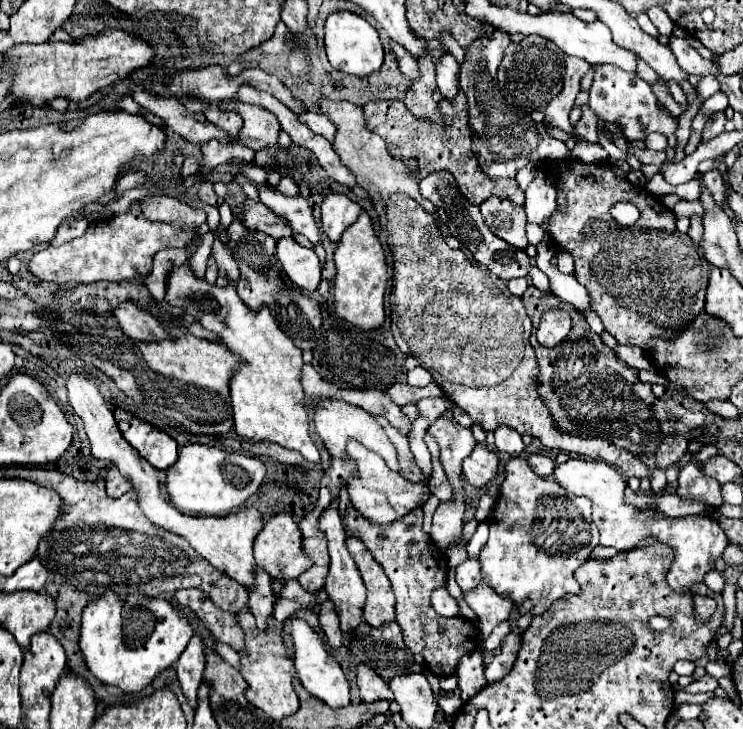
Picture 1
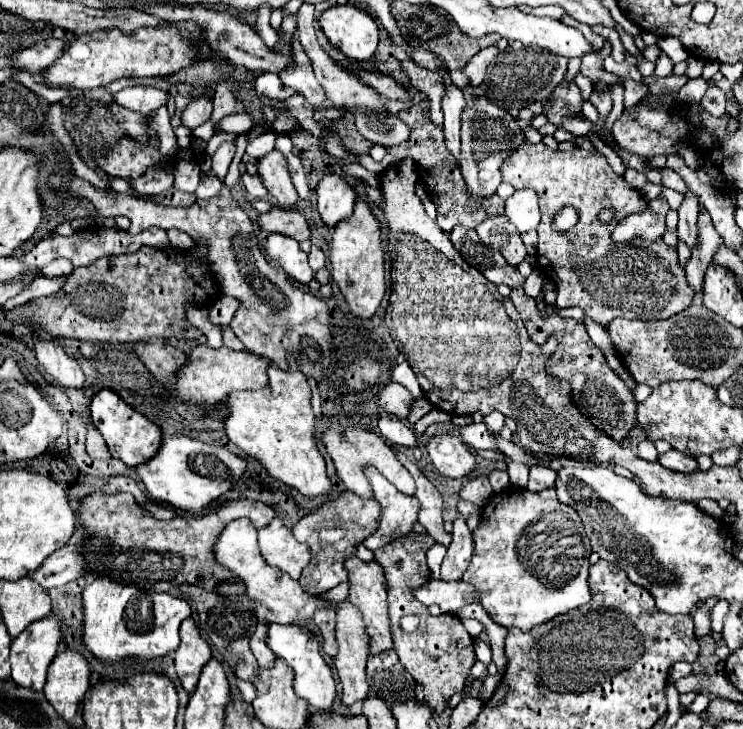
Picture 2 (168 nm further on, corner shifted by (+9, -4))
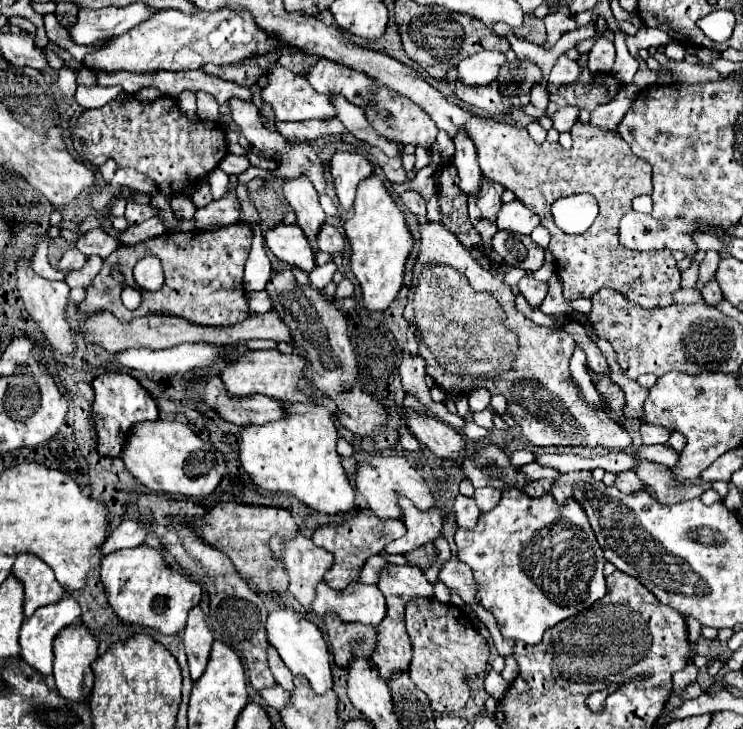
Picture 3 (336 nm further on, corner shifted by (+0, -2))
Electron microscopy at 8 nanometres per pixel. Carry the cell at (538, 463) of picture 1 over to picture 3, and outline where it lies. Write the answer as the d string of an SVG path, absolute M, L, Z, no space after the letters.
M568 472L568 474L558 476L558 478L554 480L554 484L552 484L552 496L554 496L554 500L556 500L558 504L564 504L564 502L572 496L572 486L574 486L574 482L584 480L584 478L586 478L584 474L588 474L588 472L582 472L582 474L578 474L578 472Z

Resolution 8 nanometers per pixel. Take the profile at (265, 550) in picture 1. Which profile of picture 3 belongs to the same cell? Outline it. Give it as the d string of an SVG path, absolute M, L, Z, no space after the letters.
M296 534L292 540L272 536L270 548L274 560L280 562L290 578L288 590L304 608L308 608L316 596L316 584L332 566L334 556L302 534Z

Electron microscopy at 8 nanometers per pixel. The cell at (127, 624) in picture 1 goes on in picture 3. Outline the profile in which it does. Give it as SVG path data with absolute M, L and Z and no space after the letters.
M126 548L112 552L100 562L100 582L110 608L116 612L118 620L126 626L146 626L162 634L178 634L188 612L200 604L202 590L188 576L176 572L164 562L164 548Z

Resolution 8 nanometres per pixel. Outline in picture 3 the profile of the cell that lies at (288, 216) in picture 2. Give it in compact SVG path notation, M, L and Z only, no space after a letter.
M324 224L316 234L316 246L328 254L340 254L344 250L344 236L332 224Z

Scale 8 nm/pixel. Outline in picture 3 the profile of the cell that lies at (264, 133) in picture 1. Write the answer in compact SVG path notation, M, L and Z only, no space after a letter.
M306 176L284 180L282 192L284 192L286 202L290 204L290 208L296 214L296 224L304 230L304 234L310 240L310 246L318 252L318 248L314 244L316 232L326 222L326 214L318 202L318 192L314 190L312 182Z

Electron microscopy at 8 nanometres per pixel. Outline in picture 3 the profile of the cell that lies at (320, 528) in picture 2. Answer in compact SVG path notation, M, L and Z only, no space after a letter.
M358 510L358 514L350 514L340 524L318 526L312 534L312 540L334 554L334 564L324 574L326 584L332 586L334 590L344 590L350 582L358 580L360 568L368 556L380 554L388 542L400 538L404 532L406 532L406 526L402 520L380 520L372 510Z

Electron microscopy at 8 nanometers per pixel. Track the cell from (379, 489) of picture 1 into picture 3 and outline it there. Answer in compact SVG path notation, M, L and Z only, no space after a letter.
M406 496L398 500L402 510L402 520L406 524L406 534L400 540L394 540L384 548L390 554L404 554L426 542L434 542L434 538L442 532L442 516L438 508L430 508L428 512L420 512Z

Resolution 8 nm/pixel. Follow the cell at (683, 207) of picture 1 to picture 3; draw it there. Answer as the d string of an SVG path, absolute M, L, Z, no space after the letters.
M708 280L706 284L702 284L702 290L700 290L700 292L702 292L704 300L706 300L708 304L712 304L712 306L716 306L716 304L722 300L722 292L720 292L716 280Z

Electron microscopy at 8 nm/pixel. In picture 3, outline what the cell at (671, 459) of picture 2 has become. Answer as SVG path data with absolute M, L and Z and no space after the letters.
M660 444L660 446L642 446L636 456L640 458L646 458L650 462L658 462L658 464L664 464L668 468L674 468L680 460L680 452L676 452L672 446L668 444Z

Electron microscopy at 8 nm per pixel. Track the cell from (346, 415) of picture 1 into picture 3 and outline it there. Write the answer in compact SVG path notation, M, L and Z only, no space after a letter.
M372 456L370 462L356 464L356 490L366 498L368 508L380 518L400 518L400 508L396 504L396 494L408 496L416 508L428 510L434 506L432 494L424 478L408 464L404 456Z

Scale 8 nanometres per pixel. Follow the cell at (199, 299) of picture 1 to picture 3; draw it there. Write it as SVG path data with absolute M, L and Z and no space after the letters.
M328 396L323 397L296 404L282 402L284 416L280 420L262 426L244 426L240 462L260 488L292 494L316 512L338 514L354 508L354 488L348 482L336 452L336 404Z

